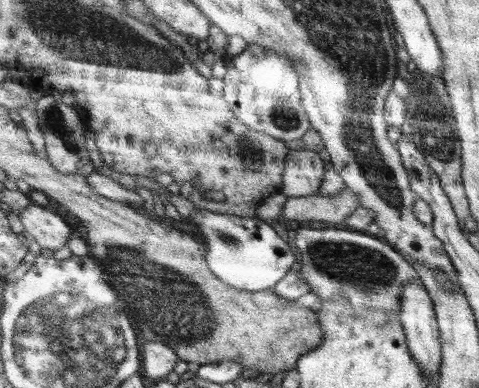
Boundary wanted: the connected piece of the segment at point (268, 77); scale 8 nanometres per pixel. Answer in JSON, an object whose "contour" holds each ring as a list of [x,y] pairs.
{"contour":[[[248,44],[242,53],[225,59],[225,64],[227,72],[223,77],[224,92],[221,99],[227,102],[234,115],[248,128],[284,142],[300,140],[311,128],[309,117],[304,113],[299,91],[299,77],[292,63],[285,56],[278,55],[272,50],[262,49],[258,44]]]}

